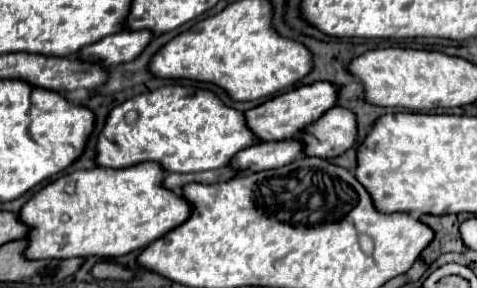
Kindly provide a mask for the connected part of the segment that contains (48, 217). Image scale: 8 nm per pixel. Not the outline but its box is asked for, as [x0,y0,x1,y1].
[19,163,191,259]

